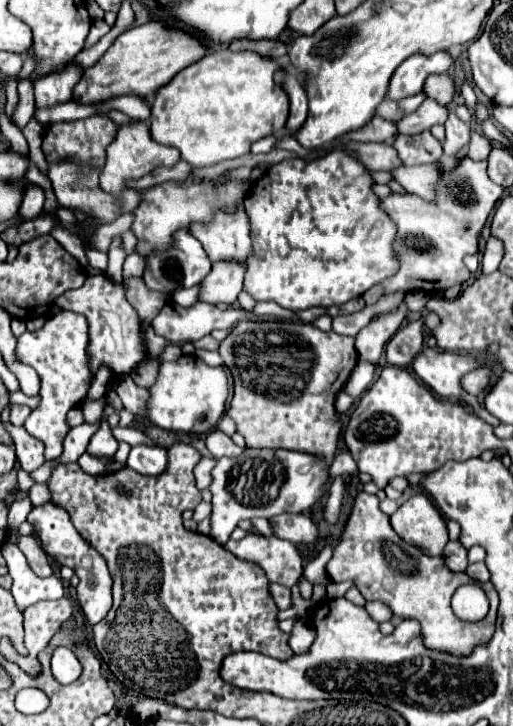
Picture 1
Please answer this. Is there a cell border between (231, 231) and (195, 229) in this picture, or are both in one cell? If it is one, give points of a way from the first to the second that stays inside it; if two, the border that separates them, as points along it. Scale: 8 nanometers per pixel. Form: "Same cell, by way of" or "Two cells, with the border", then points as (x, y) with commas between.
Same cell, by way of (213, 233)

